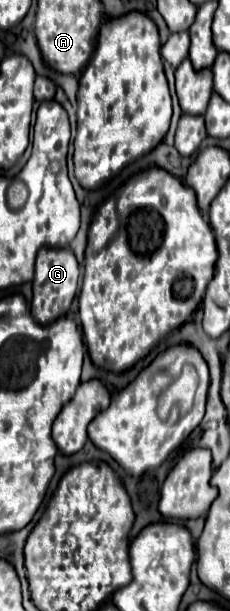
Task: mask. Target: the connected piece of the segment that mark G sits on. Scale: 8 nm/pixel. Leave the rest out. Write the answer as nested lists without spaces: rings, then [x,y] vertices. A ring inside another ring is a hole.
[[[42,248],[36,258],[36,276],[34,276],[34,298],[32,298],[32,316],[40,324],[50,324],[56,318],[64,316],[76,296],[80,278],[80,266],[70,248]]]

